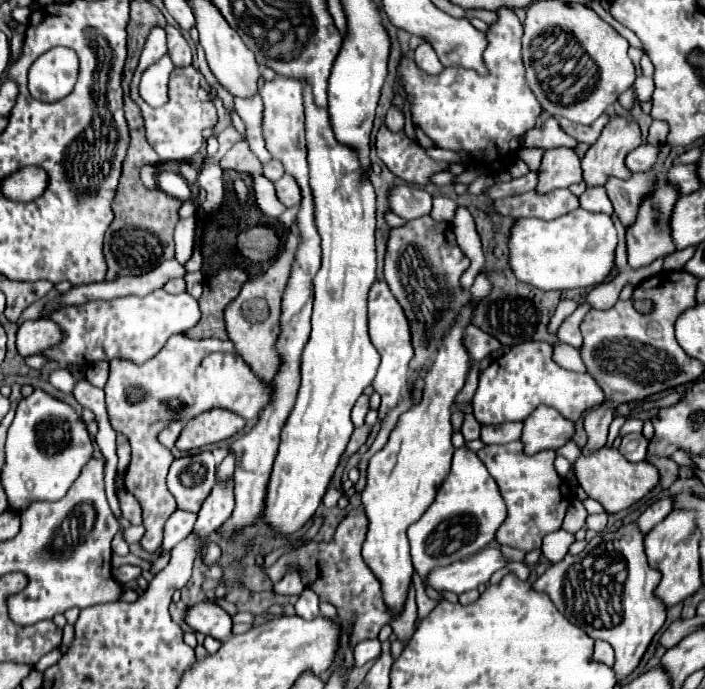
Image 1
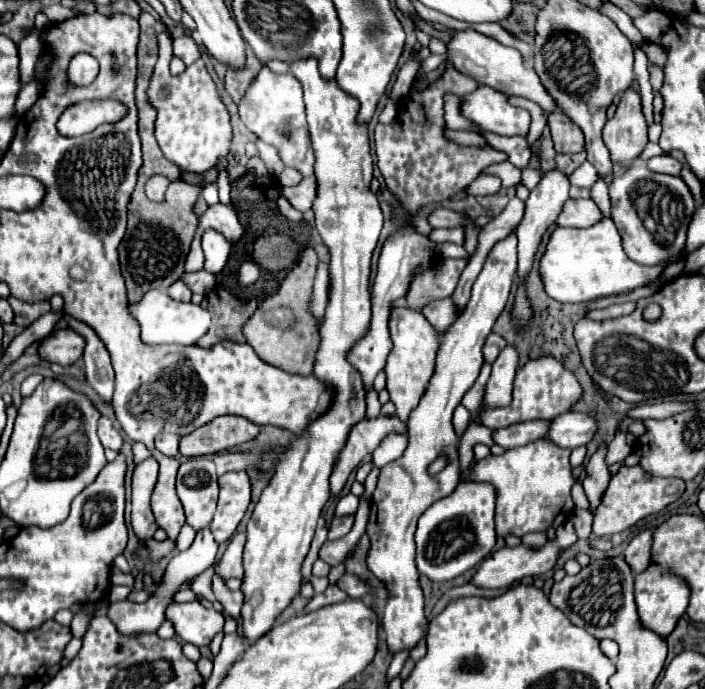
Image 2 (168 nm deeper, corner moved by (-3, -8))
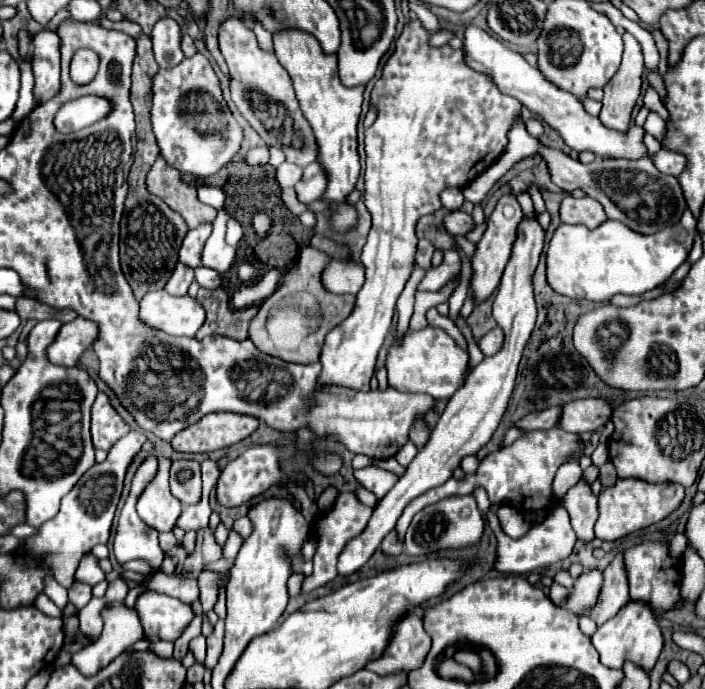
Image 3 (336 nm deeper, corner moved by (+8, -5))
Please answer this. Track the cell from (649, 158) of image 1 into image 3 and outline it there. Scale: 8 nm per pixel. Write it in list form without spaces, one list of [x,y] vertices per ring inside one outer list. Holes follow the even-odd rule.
[[[662,148],[658,154],[652,156],[652,162],[654,166],[662,172],[662,174],[670,174],[670,176],[680,176],[682,170],[686,168],[686,158],[684,154],[680,152],[672,152],[672,150],[666,150]]]

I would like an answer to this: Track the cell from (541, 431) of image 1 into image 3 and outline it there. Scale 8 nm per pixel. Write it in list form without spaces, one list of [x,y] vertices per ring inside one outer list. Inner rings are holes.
[[[584,398],[564,404],[560,428],[574,434],[594,432],[612,418],[614,408],[604,398]]]

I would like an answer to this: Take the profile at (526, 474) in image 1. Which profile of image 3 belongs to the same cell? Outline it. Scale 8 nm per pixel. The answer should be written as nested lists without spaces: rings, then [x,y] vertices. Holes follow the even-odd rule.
[[[552,428],[552,430],[536,430],[536,432],[528,432],[526,436],[522,436],[520,440],[512,442],[510,446],[504,446],[492,454],[488,454],[476,474],[468,474],[462,482],[456,482],[454,478],[450,478],[446,484],[428,490],[424,496],[416,498],[410,506],[406,506],[404,514],[400,516],[398,524],[396,524],[396,534],[398,540],[404,542],[404,534],[406,528],[412,520],[412,516],[416,512],[420,512],[424,506],[428,504],[436,504],[438,500],[444,500],[448,496],[460,496],[460,488],[476,488],[476,486],[484,486],[488,492],[488,498],[492,500],[492,504],[512,504],[524,512],[530,510],[540,510],[540,508],[550,508],[556,498],[552,494],[552,480],[556,476],[556,470],[570,458],[580,458],[584,452],[584,444],[580,434],[570,434],[566,430],[560,428]]]

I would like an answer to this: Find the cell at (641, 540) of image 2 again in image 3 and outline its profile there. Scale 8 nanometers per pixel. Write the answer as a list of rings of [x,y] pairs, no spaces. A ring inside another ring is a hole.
[[[618,554],[602,574],[604,574],[604,586],[600,590],[600,602],[596,602],[592,610],[584,610],[582,614],[582,616],[590,616],[598,626],[614,618],[630,602],[622,554]]]

